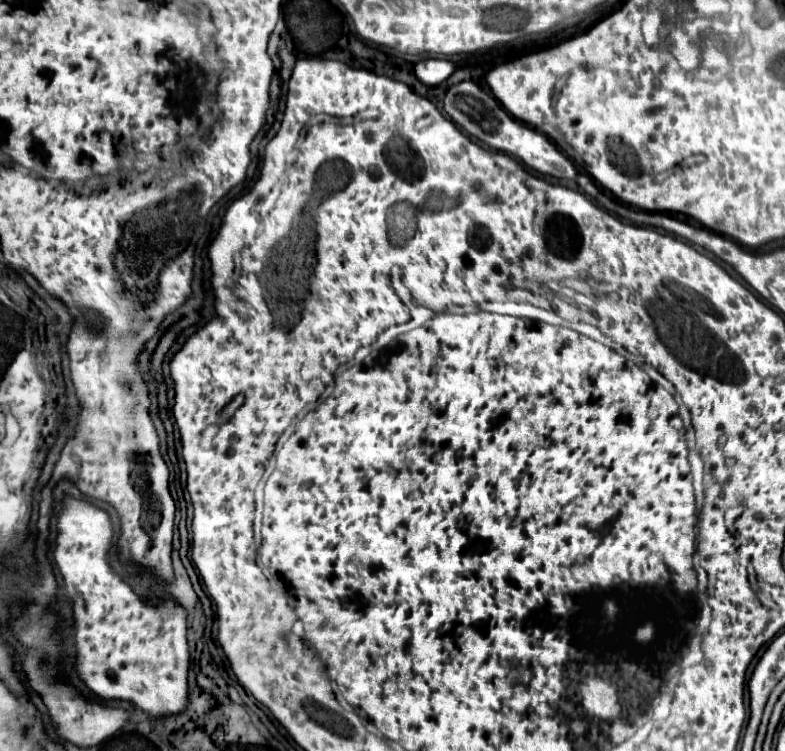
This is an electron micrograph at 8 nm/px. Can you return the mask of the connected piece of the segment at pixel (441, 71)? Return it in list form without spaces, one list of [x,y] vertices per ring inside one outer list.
[[[426,58],[426,60],[420,60],[414,64],[416,78],[426,86],[438,86],[454,70],[456,70],[456,66],[450,60],[440,60],[440,58]]]

